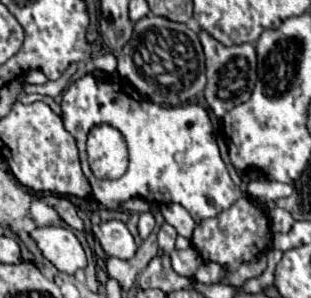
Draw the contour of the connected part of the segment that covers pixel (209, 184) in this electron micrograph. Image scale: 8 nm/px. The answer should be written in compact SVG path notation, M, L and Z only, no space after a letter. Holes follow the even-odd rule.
M85 75L63 91L61 109L63 125L77 141L81 167L93 189L91 193L107 209L119 209L123 201L133 197L141 197L155 205L177 203L187 209L199 225L205 219L217 217L217 213L229 209L229 205L241 197L241 189L231 181L219 155L209 115L201 105L163 107L139 95L131 97L113 83ZM103 123L115 127L127 143L129 167L119 179L97 179L87 163L85 143L89 129Z

